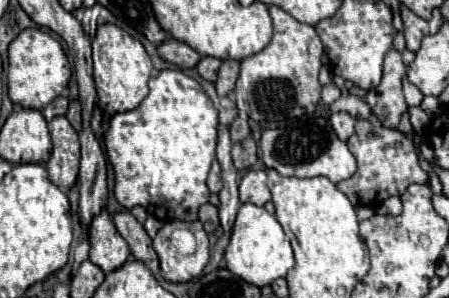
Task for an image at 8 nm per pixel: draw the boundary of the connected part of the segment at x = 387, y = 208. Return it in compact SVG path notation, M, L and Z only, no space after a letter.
M389 197L389 199L385 199L385 201L379 205L377 213L389 213L389 215L401 213L401 199L399 199L399 197Z

